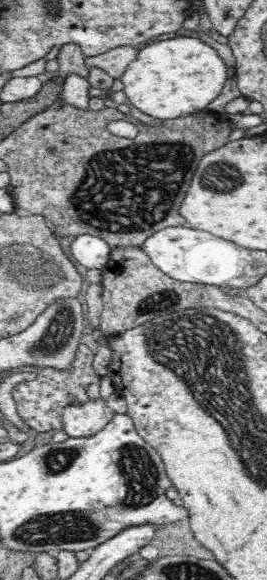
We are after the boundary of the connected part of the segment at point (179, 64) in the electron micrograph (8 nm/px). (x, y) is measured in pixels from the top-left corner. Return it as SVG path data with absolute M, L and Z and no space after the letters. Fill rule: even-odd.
M175 37L166 41L151 42L138 51L137 57L127 65L120 77L122 91L127 99L144 114L157 119L169 120L183 118L185 115L204 111L222 92L223 84L228 80L227 66L211 46L193 37Z

